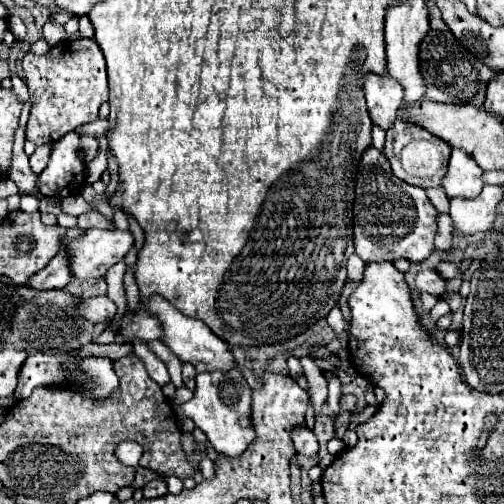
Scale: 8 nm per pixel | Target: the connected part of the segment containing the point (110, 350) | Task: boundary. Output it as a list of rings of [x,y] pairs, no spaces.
[[[88,343],[88,345],[82,345],[78,349],[80,357],[94,355],[94,357],[108,357],[108,359],[114,359],[114,361],[124,357],[124,355],[130,355],[130,353],[132,353],[132,345],[130,343],[108,343],[108,345]]]

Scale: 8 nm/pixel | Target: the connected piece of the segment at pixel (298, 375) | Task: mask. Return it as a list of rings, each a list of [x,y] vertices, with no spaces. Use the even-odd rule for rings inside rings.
[[[289,357],[287,359],[287,366],[290,377],[294,379],[294,381],[296,381],[303,389],[306,389],[306,392],[308,392],[307,381],[299,360],[294,357]]]

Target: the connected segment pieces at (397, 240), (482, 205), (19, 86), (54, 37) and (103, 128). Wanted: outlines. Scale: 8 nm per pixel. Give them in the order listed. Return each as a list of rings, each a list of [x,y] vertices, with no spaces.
[[[370,145],[362,153],[354,197],[354,245],[362,261],[394,261],[398,257],[424,261],[434,249],[436,215],[426,191],[394,177],[382,151]]]
[[[486,185],[476,199],[450,199],[450,217],[454,225],[454,233],[460,237],[484,233],[484,229],[492,227],[492,217],[496,217],[496,201],[500,201],[500,187]]]
[[[12,75],[12,91],[14,95],[20,99],[20,101],[28,101],[28,89],[26,89],[26,83],[18,77],[18,75]]]
[[[46,21],[46,25],[44,25],[44,39],[48,41],[48,45],[54,47],[60,41],[66,41],[68,37],[66,37],[66,33],[64,33],[64,29],[60,25],[54,25],[52,21]]]
[[[106,117],[106,119],[98,119],[96,123],[92,123],[92,125],[84,127],[84,135],[90,135],[90,137],[100,137],[100,135],[106,135],[108,127],[110,127],[110,119],[108,119],[108,117]]]

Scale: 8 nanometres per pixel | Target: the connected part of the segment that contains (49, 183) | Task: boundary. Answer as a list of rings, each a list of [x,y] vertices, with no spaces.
[[[76,131],[54,143],[50,161],[38,177],[38,189],[46,197],[78,193],[84,183],[84,161],[80,159],[80,135]]]

